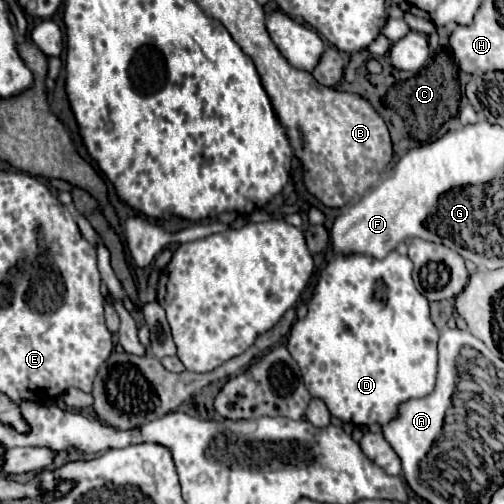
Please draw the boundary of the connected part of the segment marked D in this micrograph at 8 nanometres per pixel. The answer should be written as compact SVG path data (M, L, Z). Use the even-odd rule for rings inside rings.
M391 250L383 260L377 260L373 256L367 254L337 254L333 262L329 262L317 282L317 288L313 290L313 296L307 304L309 312L303 320L297 320L289 332L289 340L287 340L287 348L289 354L293 356L293 360L299 364L301 374L303 374L303 382L307 386L307 390L311 392L311 396L325 400L329 412L333 416L337 416L343 422L355 424L355 426L371 426L375 422L379 424L389 424L391 420L399 418L399 408L403 402L411 400L411 398L425 398L433 392L435 388L435 376L437 376L438 368L438 351L437 343L439 340L439 330L435 328L435 324L431 322L429 316L429 302L425 296L421 296L421 292L417 292L413 280L411 280L411 272L413 272L413 262L407 256L401 256L397 250Z

